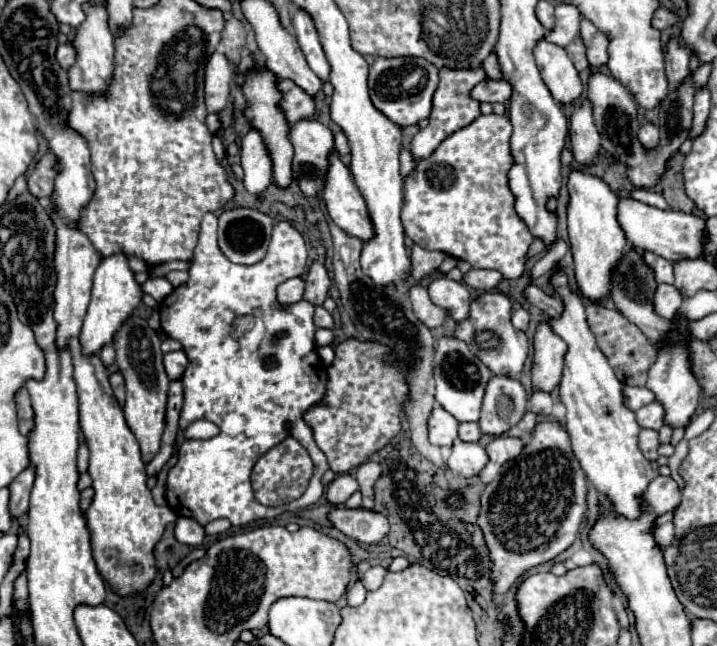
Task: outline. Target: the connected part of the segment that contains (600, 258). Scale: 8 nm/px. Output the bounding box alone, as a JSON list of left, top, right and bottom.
[567,172,627,302]

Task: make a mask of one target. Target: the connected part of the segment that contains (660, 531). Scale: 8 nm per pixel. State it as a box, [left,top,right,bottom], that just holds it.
[655,522,673,548]

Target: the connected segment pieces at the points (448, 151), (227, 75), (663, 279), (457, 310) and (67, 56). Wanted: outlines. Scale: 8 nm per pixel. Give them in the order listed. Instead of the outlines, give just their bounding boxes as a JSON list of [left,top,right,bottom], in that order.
[[401,114,533,278],[205,52,233,114],[635,248,675,284],[427,276,471,322],[57,42,77,68]]

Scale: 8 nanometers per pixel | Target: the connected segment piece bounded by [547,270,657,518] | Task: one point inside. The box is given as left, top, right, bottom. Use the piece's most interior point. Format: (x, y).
(603, 431)

